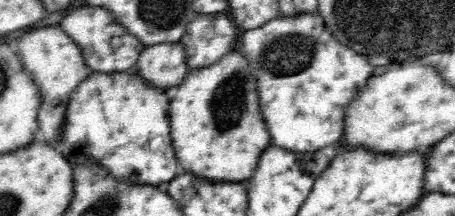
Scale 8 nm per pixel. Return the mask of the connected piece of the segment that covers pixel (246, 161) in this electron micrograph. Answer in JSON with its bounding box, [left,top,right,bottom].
[169,43,271,183]

